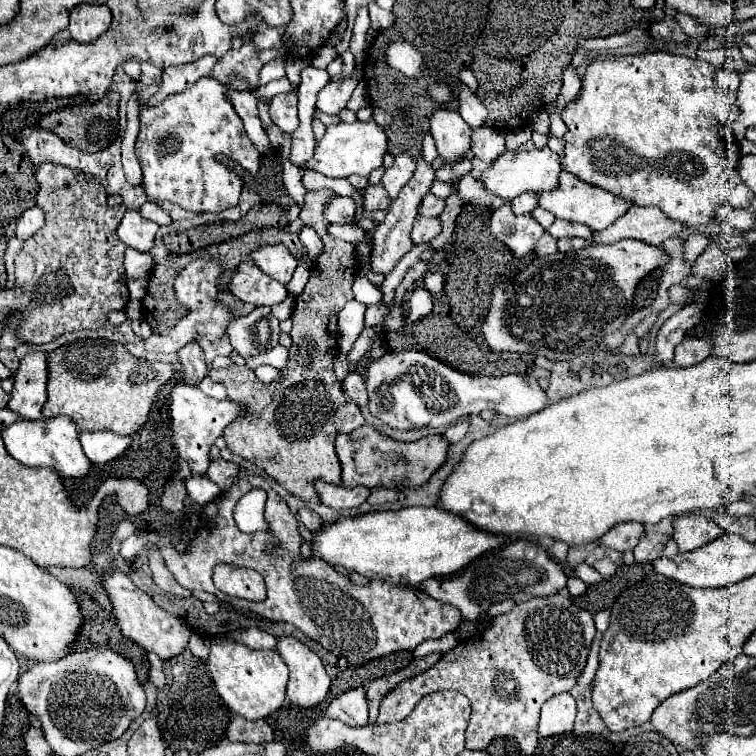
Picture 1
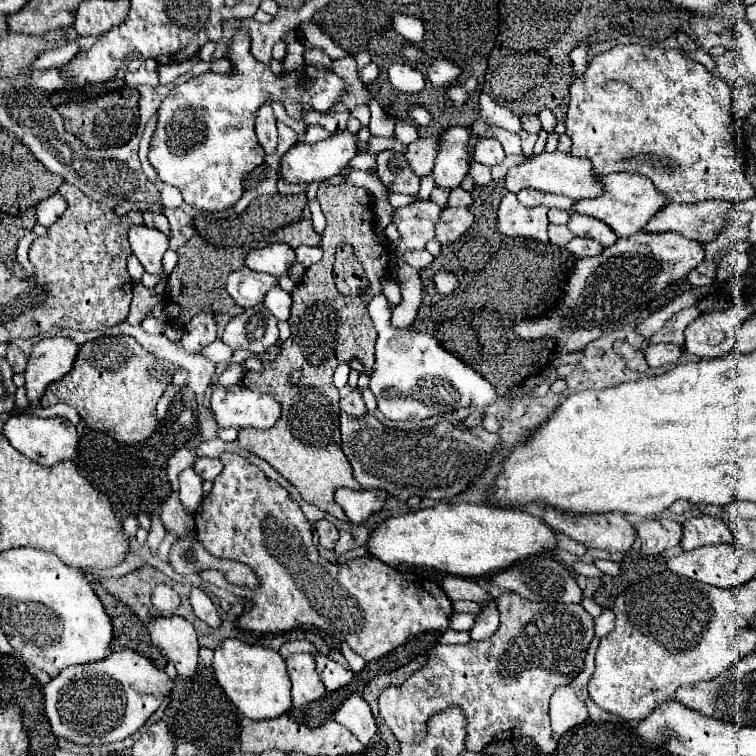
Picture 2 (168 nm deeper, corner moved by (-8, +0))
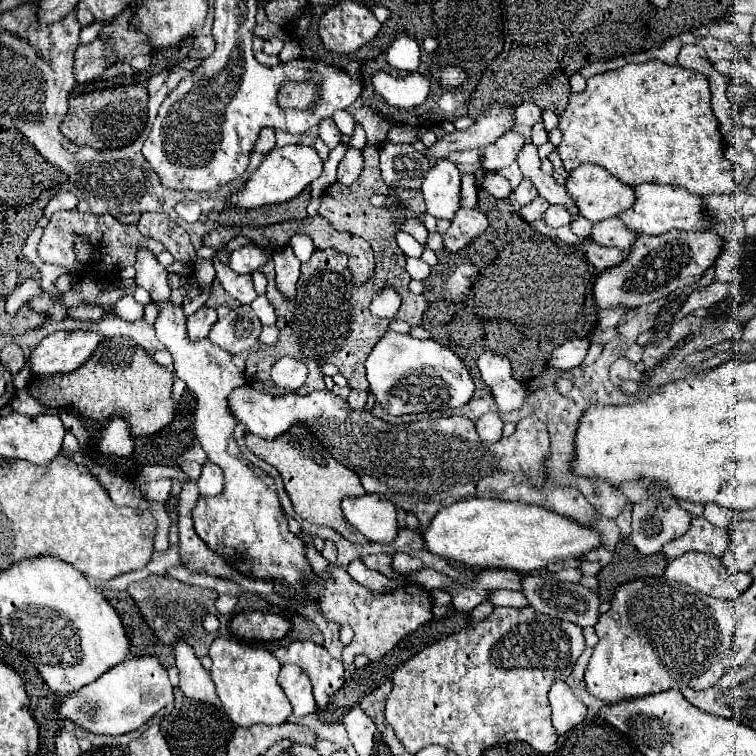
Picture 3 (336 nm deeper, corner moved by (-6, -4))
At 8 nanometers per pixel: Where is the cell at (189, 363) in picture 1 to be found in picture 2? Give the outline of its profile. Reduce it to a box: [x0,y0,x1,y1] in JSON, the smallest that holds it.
[181,312,217,354]

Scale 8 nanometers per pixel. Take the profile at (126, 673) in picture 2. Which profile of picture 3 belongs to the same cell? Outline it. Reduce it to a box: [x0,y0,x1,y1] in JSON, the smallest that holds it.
[59,656,173,734]

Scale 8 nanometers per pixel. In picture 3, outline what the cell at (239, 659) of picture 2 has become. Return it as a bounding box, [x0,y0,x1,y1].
[209,636,291,726]

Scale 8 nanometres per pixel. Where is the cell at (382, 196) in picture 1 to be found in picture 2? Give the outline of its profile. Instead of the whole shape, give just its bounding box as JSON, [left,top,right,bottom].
[375,150,419,196]

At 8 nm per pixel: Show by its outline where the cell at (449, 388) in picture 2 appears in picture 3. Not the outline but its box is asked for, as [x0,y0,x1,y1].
[365,330,475,416]

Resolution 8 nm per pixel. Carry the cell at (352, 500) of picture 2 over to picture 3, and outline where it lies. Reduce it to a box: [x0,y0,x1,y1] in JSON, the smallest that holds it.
[341,494,399,544]

